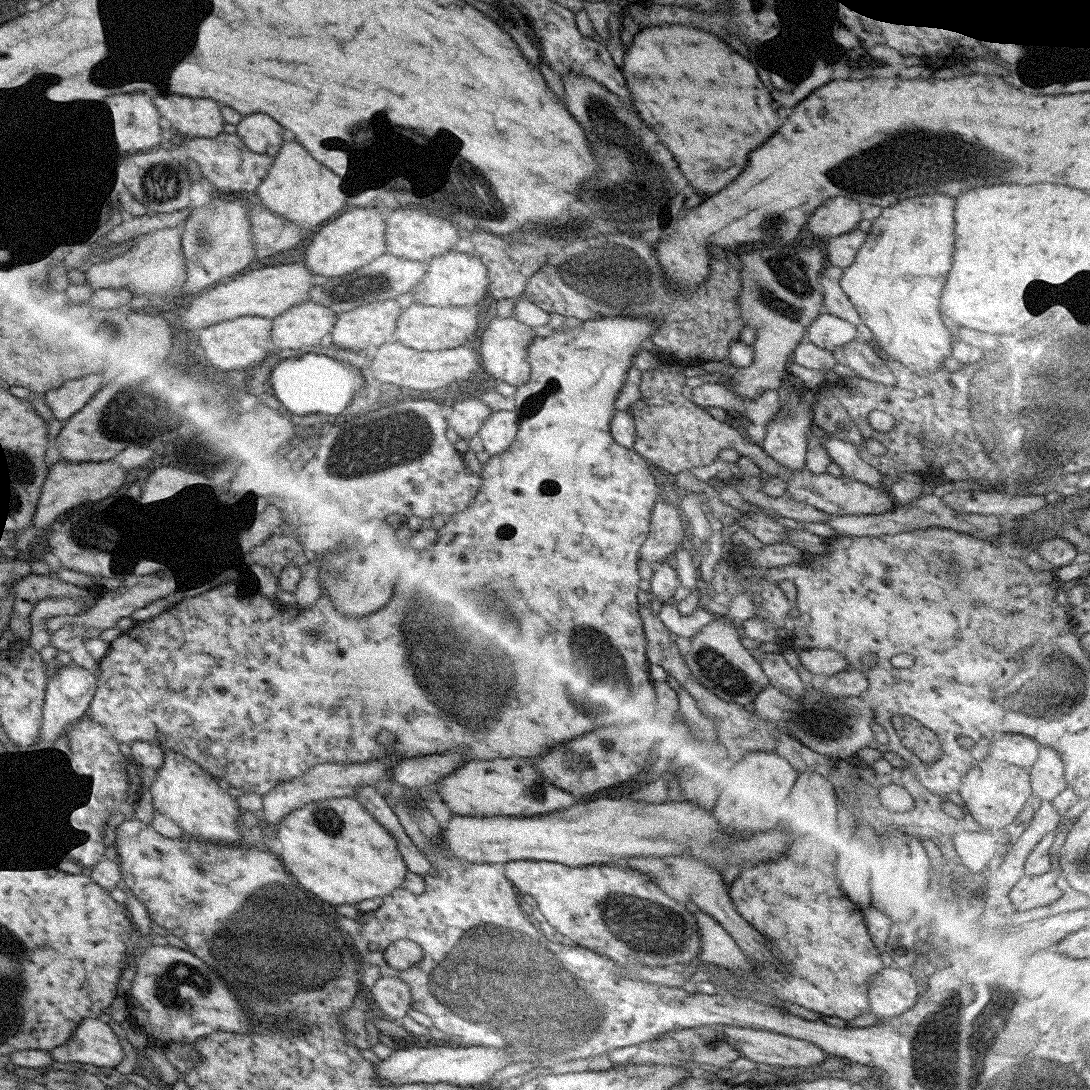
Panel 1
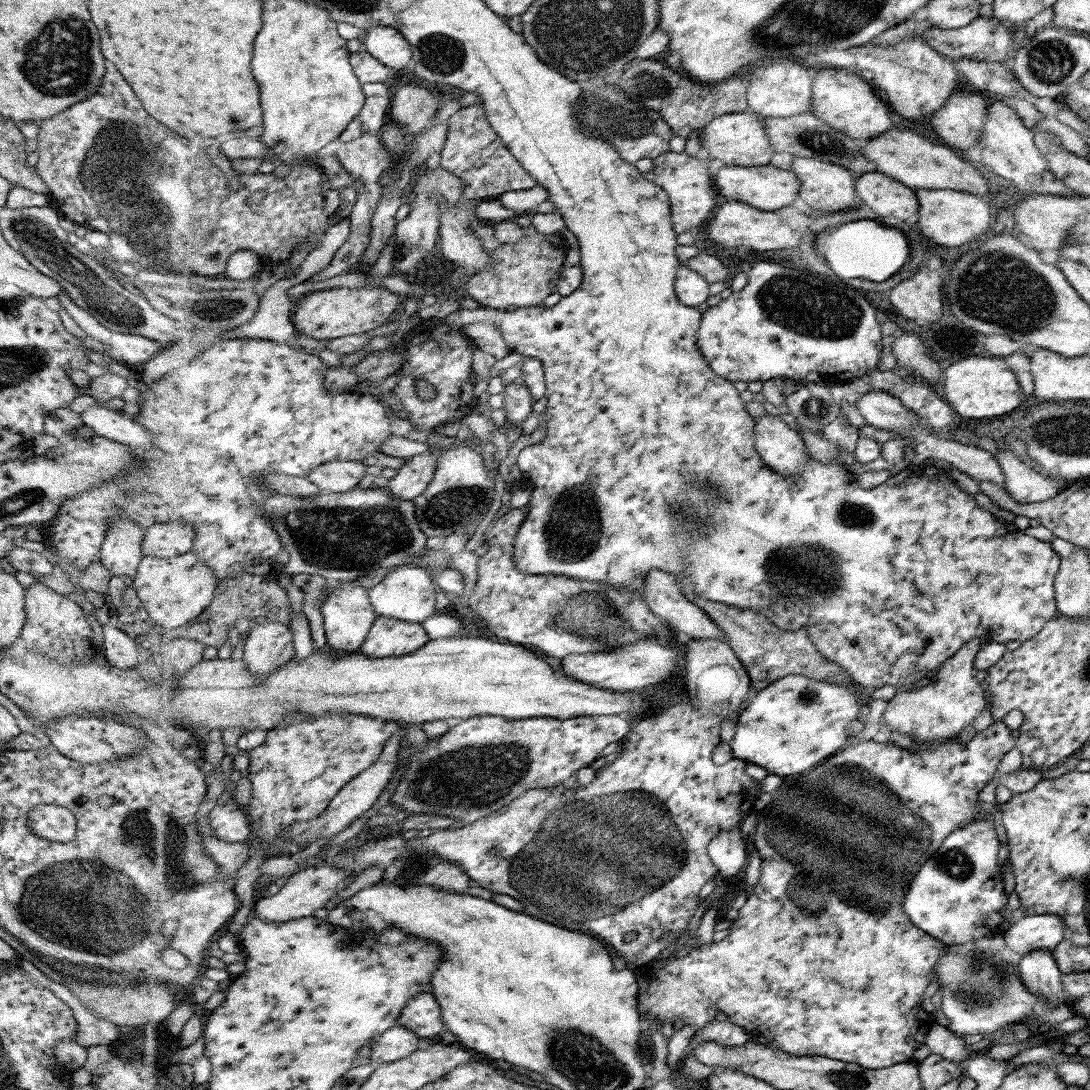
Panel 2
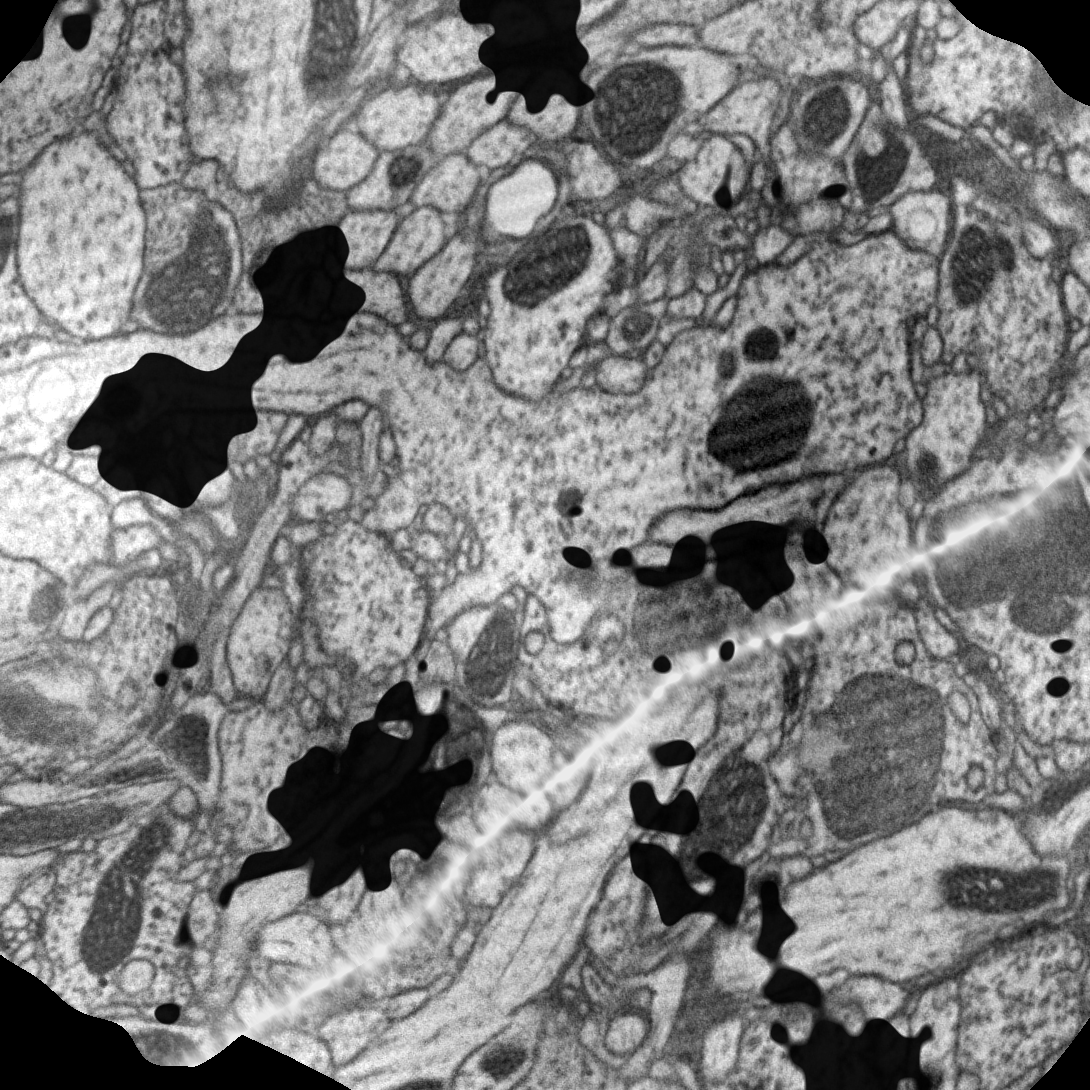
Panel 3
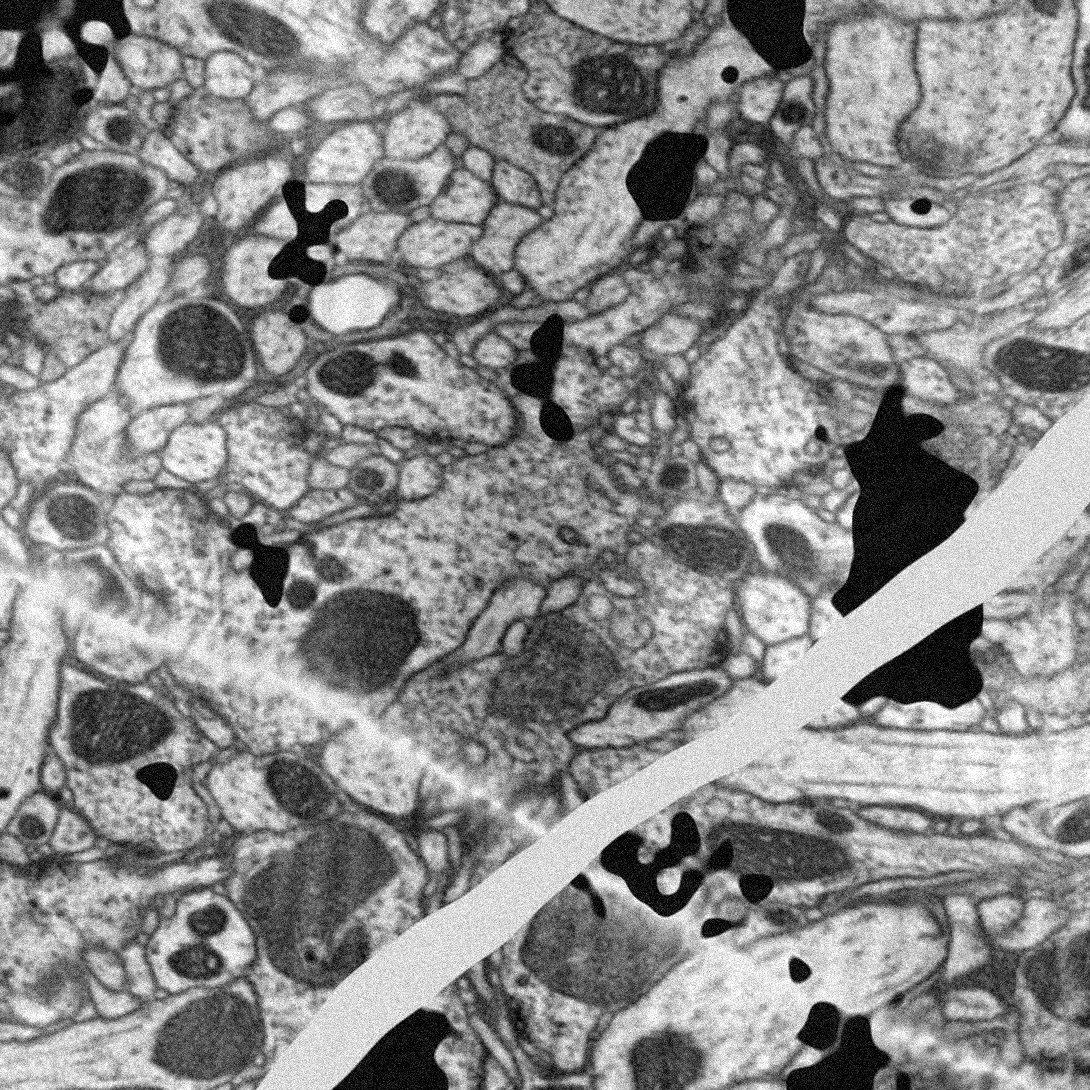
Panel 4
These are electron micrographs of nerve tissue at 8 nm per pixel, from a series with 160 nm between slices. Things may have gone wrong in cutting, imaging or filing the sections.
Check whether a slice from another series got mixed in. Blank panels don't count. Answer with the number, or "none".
none

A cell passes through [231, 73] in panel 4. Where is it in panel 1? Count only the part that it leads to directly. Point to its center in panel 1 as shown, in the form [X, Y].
[257, 131]

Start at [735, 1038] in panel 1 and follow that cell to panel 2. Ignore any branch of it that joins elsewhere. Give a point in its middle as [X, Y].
[308, 892]

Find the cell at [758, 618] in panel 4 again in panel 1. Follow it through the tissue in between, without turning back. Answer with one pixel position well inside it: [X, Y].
[757, 780]

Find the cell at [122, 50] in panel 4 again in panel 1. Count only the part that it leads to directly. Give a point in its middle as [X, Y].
[202, 118]

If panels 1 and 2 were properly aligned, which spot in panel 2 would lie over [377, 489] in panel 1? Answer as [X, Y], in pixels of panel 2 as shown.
[813, 351]

